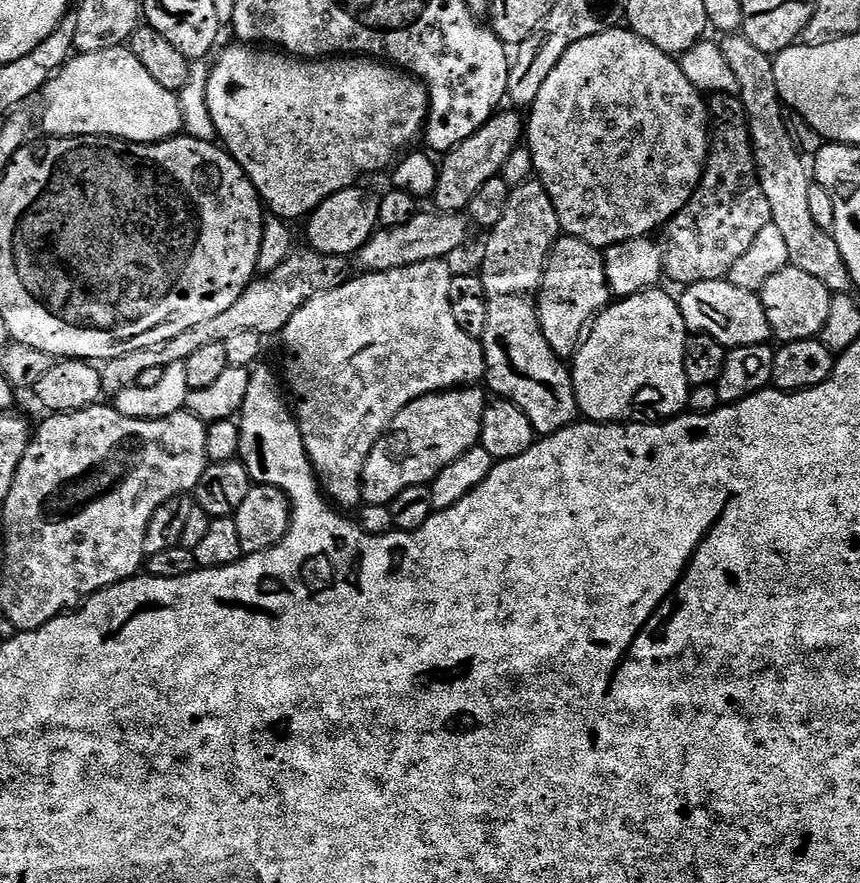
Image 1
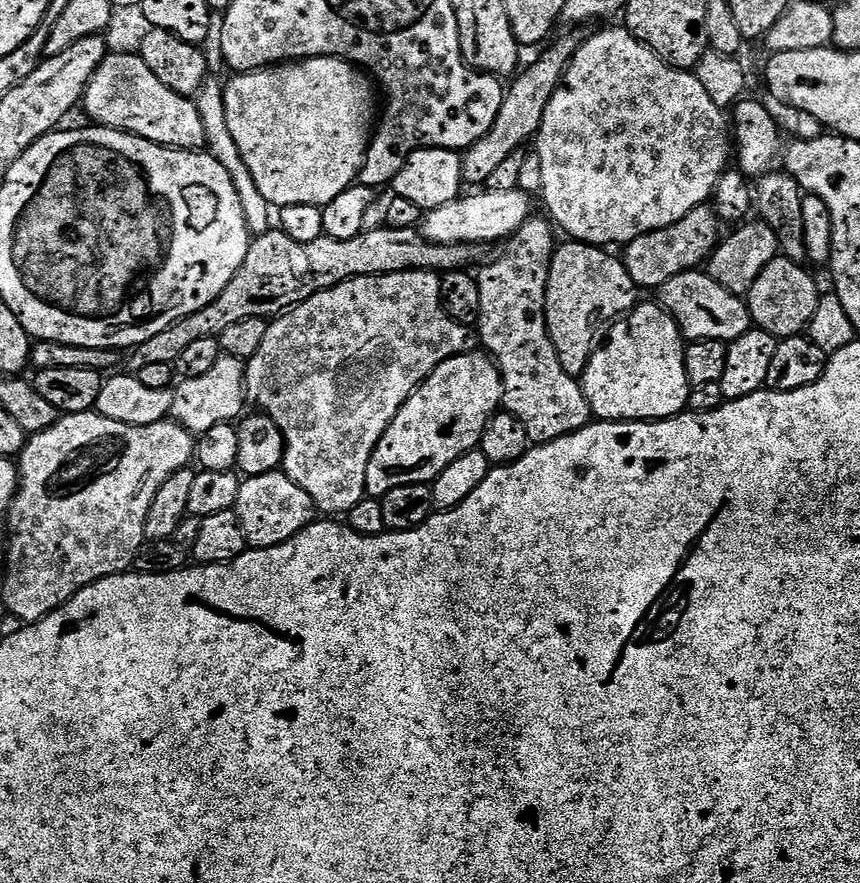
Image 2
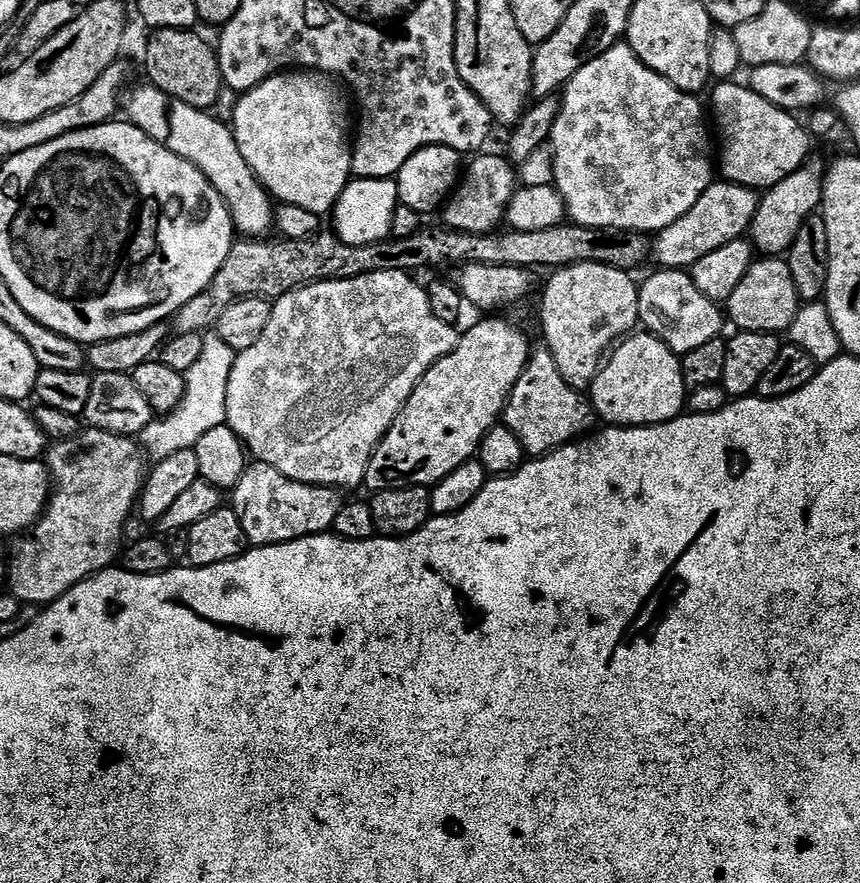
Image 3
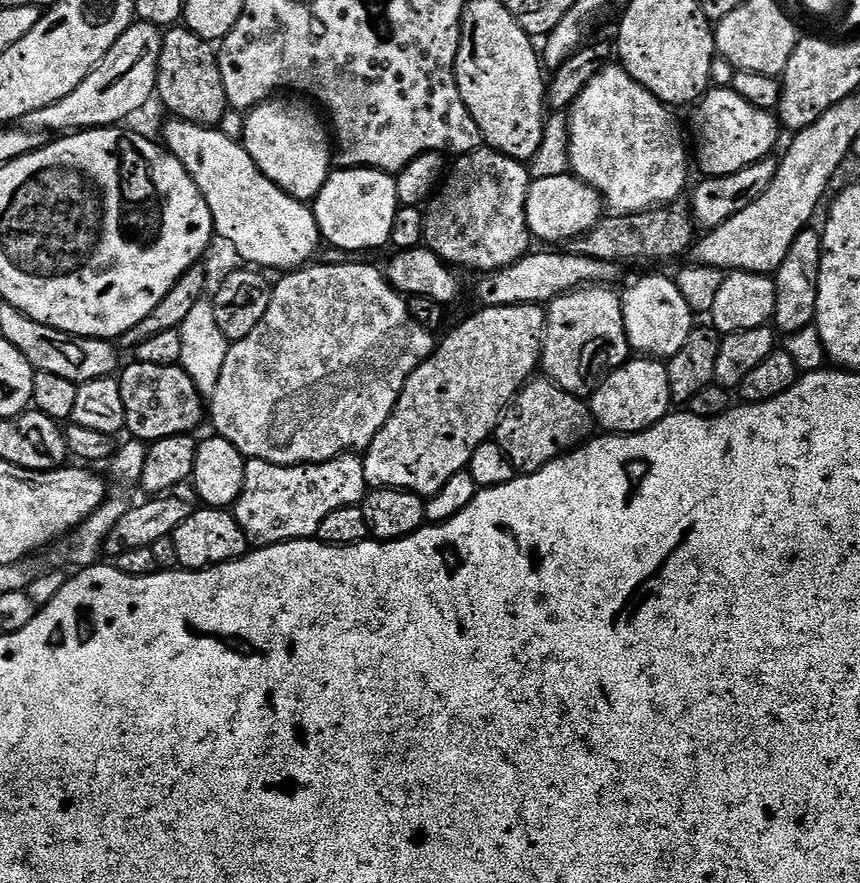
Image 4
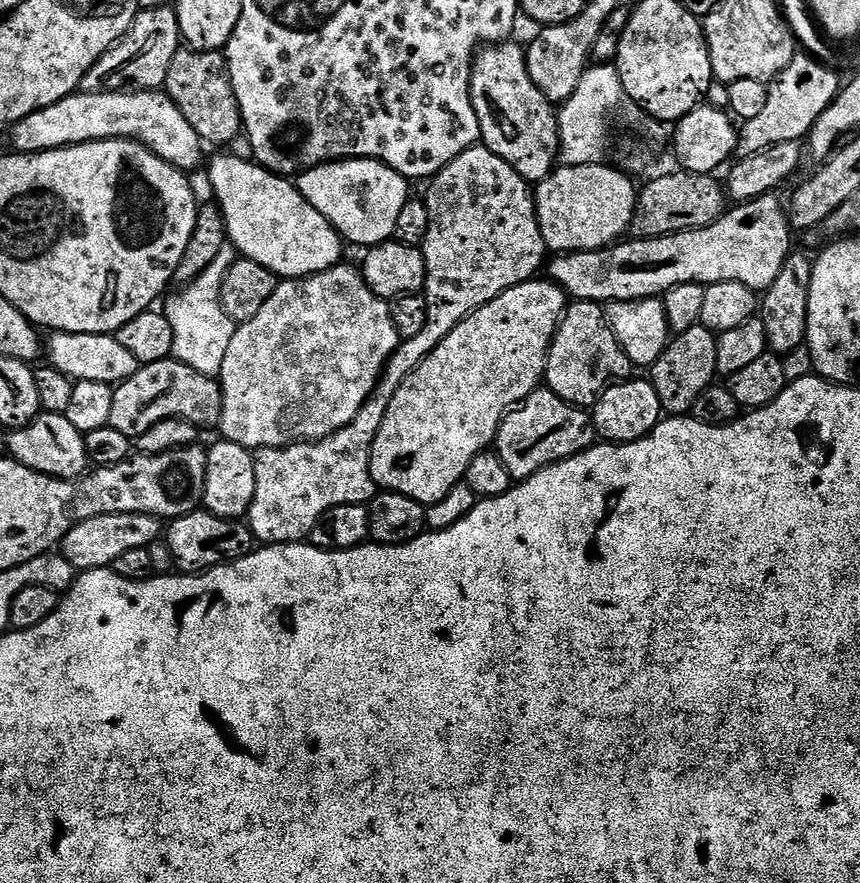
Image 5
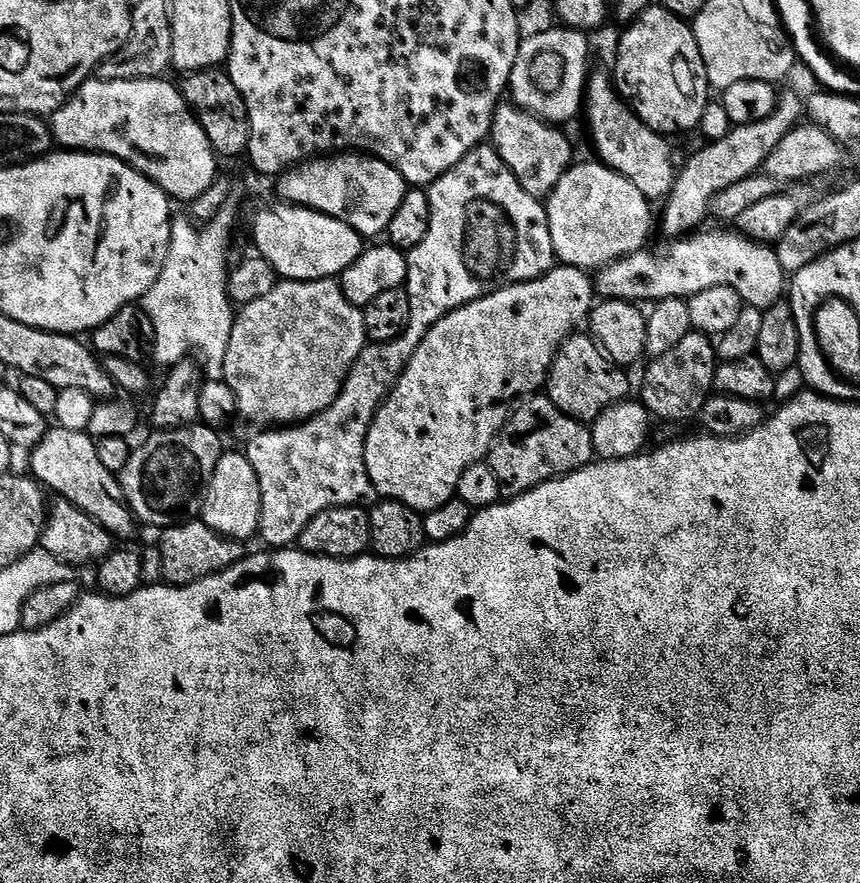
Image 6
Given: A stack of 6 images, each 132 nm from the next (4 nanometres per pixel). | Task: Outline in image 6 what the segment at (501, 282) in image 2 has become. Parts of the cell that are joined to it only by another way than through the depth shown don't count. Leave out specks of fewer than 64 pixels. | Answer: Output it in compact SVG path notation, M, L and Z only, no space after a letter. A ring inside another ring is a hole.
M544 394L531 395L520 406L504 421L486 457L490 470L494 470L498 478L500 495L504 498L526 494L547 480L568 476L594 460L592 429L587 423L562 414L562 410L558 410L558 406L554 406L554 402Z

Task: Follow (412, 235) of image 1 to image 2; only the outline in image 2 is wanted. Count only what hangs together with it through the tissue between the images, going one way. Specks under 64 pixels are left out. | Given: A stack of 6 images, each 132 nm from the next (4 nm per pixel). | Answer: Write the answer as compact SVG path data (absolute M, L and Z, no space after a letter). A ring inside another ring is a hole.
M512 186L509 192L480 192L477 196L461 195L450 203L425 211L422 216L422 234L435 244L487 244L495 245L495 240L507 241L533 215L532 200L527 191Z

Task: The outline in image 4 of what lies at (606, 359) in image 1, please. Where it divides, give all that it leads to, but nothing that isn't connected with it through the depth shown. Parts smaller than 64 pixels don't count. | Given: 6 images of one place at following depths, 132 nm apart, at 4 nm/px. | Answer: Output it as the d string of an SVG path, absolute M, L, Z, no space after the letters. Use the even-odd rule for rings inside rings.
M656 358L629 359L604 379L590 397L595 423L608 434L645 432L669 415L673 404L667 363Z

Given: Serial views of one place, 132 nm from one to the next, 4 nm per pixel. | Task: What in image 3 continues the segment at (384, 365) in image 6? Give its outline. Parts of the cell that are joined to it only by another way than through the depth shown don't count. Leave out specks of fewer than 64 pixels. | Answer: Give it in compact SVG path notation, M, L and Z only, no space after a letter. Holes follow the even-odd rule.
M503 155L475 157L472 165L467 165L462 179L456 184L450 199L443 205L443 223L453 232L479 232L492 234L499 224L505 223L508 207L518 190L518 172ZM269 464L253 465L245 467L242 478L230 492L231 507L236 509L249 545L289 544L303 536L327 533L335 525L342 503L337 489L291 480Z

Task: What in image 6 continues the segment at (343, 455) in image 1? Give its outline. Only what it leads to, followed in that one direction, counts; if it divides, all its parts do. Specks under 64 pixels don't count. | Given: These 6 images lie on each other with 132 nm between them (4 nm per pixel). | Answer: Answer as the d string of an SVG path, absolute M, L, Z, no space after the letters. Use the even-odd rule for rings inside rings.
M281 279L274 286L274 290L270 290L270 294L266 294L266 298L258 298L258 302L245 304L236 312L236 321L230 334L230 346L226 346L226 362L224 363L222 379L224 383L230 386L230 390L234 390L236 395L236 411L241 421L244 419L246 423L253 424L253 429L256 430L264 430L269 426L291 426L318 415L319 412L326 410L332 405L334 398L340 393L340 387L344 384L345 378L348 377L349 370L352 369L354 362L360 357L362 350L368 343L369 338L366 334L363 311L354 307L348 301L344 289L340 287L335 279Z

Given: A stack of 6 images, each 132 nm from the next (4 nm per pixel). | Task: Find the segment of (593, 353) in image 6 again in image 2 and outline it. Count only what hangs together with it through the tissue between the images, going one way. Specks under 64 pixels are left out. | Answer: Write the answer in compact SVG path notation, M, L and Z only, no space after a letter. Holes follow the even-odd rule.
M564 243L568 244L555 249L549 266L545 324L566 374L580 378L597 343L596 331L631 312L638 303L638 289L619 255L611 256L611 251L594 244Z

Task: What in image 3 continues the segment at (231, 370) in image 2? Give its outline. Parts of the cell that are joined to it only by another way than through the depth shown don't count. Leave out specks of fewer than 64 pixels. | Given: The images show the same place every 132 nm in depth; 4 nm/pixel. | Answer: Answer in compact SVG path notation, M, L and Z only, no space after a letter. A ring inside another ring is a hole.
M215 334L204 336L202 354L199 355L198 362L194 362L194 366L190 366L190 370L184 378L184 397L182 402L175 410L163 417L164 424L159 424L159 422L147 424L139 434L138 443L146 453L149 461L165 460L170 458L170 454L178 454L178 450L195 448L196 443L209 430L214 430L218 426L228 423L228 415L226 414L226 386L230 386L230 370L236 361L236 353L233 348L226 346L226 342L222 342L222 338L218 338Z

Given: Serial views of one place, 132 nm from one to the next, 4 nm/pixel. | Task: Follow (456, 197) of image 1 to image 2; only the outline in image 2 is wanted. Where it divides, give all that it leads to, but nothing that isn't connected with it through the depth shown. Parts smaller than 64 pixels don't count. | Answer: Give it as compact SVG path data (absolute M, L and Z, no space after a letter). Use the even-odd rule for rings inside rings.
M562 37L550 48L545 47L543 49L545 52L541 54L540 60L534 61L528 69L525 67L511 81L511 83L513 82L512 88L510 84L505 91L502 110L498 110L498 118L494 122L494 126L490 126L490 130L484 137L463 153L463 179L468 184L480 184L483 180L490 179L492 175L497 175L502 162L506 161L506 158L509 158L510 154L519 148L524 148L527 145L527 140L529 143L535 137L540 130L546 106L553 94L556 93L556 87L563 80L564 71L568 69L568 63L571 62L572 55L580 49L581 43L581 37Z

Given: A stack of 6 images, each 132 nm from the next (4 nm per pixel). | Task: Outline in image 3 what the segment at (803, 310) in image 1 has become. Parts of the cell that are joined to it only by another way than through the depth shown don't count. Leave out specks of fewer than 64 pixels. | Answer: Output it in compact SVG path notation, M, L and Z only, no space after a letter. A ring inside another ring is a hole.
M760 258L750 266L746 278L742 278L738 290L730 294L726 301L726 316L732 320L741 332L787 333L794 322L802 301L794 286L794 278L790 274L790 266L784 258Z

